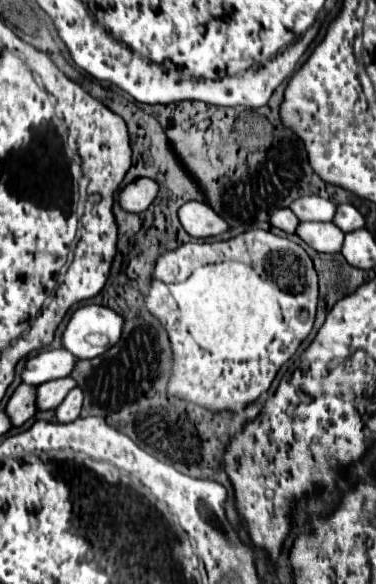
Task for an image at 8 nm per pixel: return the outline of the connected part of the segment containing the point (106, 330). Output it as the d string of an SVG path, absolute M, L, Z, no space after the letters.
M87 304L73 312L61 344L75 358L91 360L101 356L121 336L121 316L115 316L111 308Z

